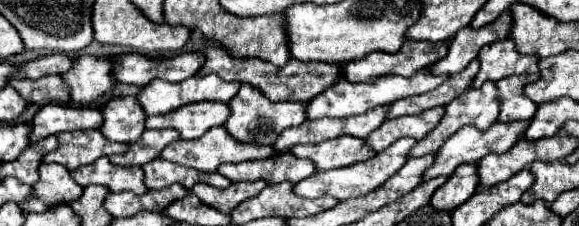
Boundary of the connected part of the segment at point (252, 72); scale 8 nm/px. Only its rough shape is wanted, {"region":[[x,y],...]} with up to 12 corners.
{"region":[[208,46],[198,76],[248,82],[274,102],[310,102],[344,78],[340,64],[276,68]]}

